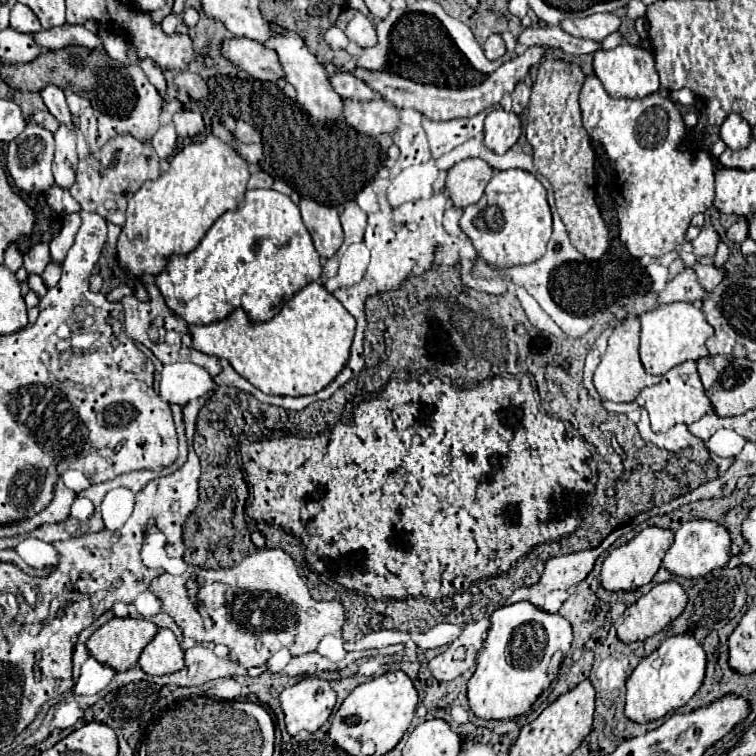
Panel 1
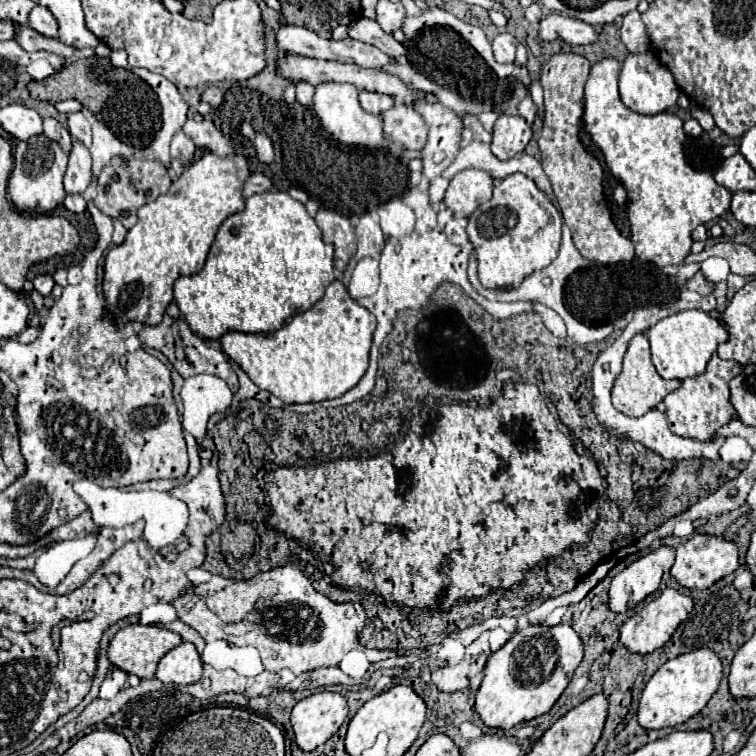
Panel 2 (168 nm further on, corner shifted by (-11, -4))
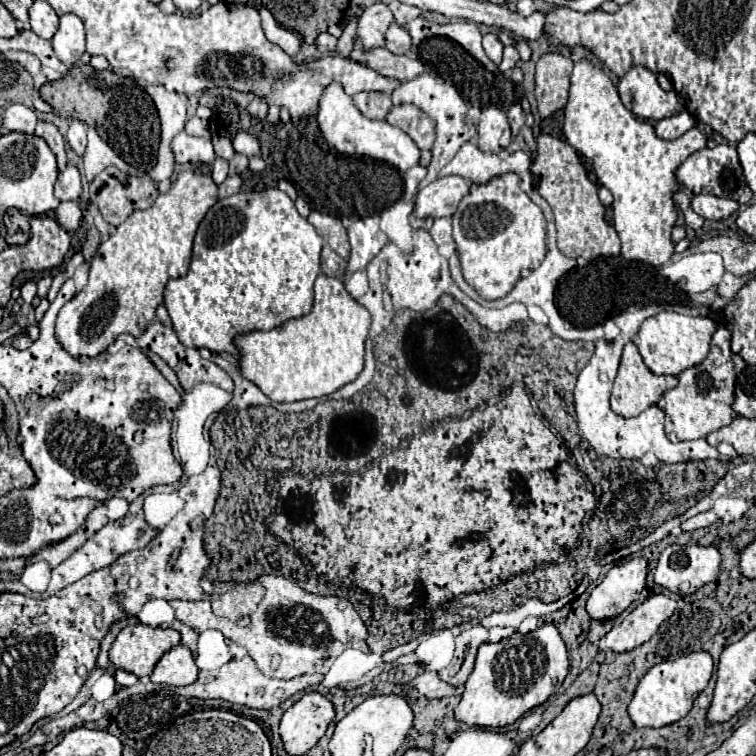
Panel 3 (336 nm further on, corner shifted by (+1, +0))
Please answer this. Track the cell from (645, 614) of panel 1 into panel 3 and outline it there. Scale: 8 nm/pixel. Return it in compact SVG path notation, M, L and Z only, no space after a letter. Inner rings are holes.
M654 594L640 606L636 606L630 614L626 614L620 622L612 626L612 630L600 640L600 650L612 652L628 652L648 642L660 624L668 620L676 610L676 602L668 596Z

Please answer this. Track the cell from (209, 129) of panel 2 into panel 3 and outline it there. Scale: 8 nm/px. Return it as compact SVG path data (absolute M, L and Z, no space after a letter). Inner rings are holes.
M216 158L214 164L212 164L212 180L214 180L214 184L220 186L226 180L226 176L228 176L228 164L224 160Z

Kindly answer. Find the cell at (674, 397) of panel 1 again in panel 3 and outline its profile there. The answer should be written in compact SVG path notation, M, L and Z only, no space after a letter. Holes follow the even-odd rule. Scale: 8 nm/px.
M718 328L712 336L710 344L710 354L706 356L704 362L698 366L692 366L684 370L678 380L680 384L664 394L666 406L666 436L672 442L682 442L682 440L696 440L696 438L706 438L710 432L732 424L734 420L734 384L736 376L746 368L746 362L730 350L730 332L726 328ZM734 358L734 360L732 360Z

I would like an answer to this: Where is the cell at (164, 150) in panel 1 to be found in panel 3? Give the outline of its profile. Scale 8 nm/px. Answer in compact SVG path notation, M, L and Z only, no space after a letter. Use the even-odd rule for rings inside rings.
M180 132L172 140L172 150L178 164L212 164L214 162L212 142L206 138L188 136L186 132Z

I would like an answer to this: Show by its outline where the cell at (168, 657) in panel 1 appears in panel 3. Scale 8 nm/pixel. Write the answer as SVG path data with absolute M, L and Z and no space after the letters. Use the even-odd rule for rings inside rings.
M184 644L166 652L150 676L154 684L170 684L170 686L188 686L196 682L196 678L198 666L192 658L192 652Z

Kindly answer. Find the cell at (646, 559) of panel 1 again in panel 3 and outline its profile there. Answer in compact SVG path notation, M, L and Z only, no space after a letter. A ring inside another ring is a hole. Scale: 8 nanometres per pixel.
M640 556L614 566L606 578L592 590L586 612L592 620L608 620L622 614L632 602L638 600L646 586L648 562Z

